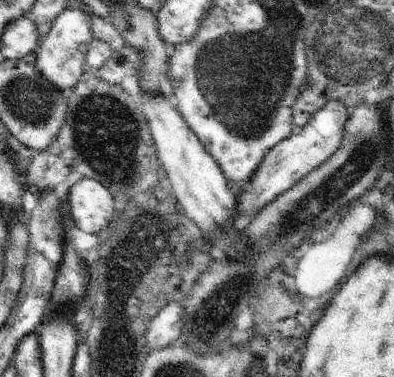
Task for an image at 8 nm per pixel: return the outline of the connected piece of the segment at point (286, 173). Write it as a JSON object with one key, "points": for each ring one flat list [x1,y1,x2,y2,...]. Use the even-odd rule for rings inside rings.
{"points":[[340,99,330,101,310,117,308,123,298,135,292,135,270,149,270,152,264,157,262,164,254,173,253,179,249,182,251,185,250,192,243,191,237,197,237,217,247,213,253,213,256,217,276,197,284,194,308,173,311,173,313,169,322,165,322,162,326,161,340,147,350,111,350,108,346,109,344,101,340,101]]}

